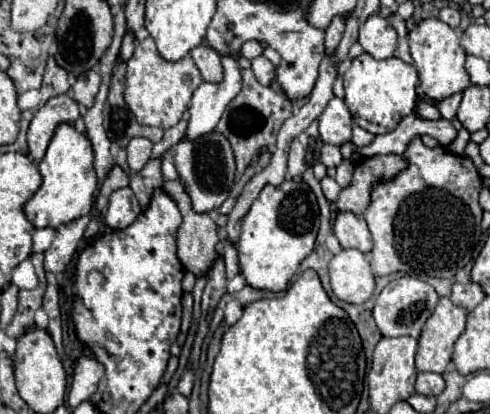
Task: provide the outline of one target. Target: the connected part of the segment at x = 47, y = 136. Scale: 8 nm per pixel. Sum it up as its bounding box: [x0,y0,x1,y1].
[27,94,79,162]

